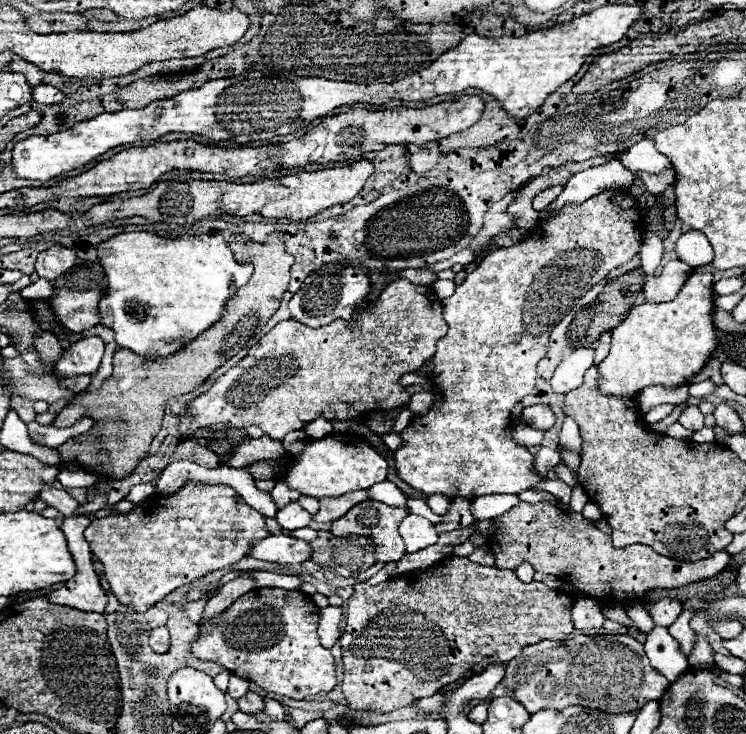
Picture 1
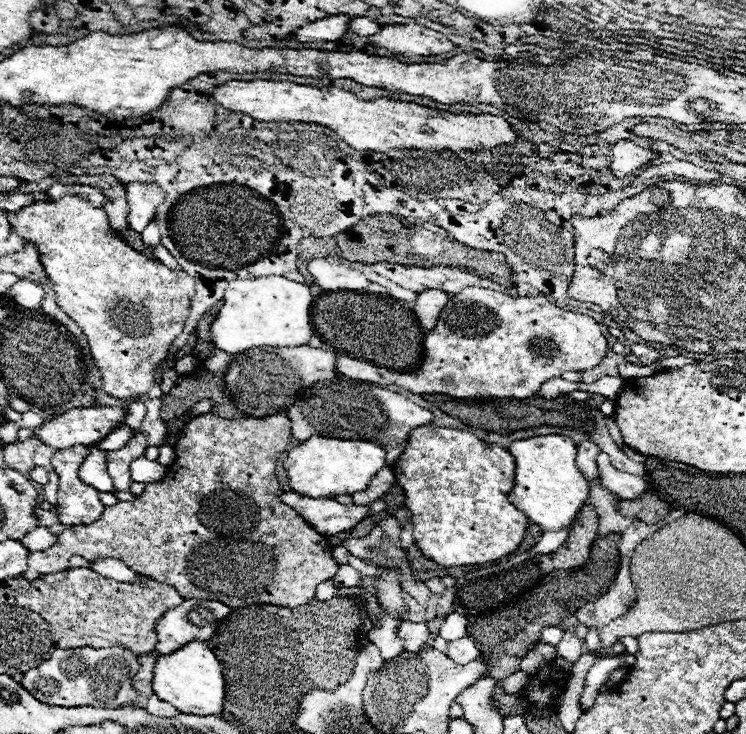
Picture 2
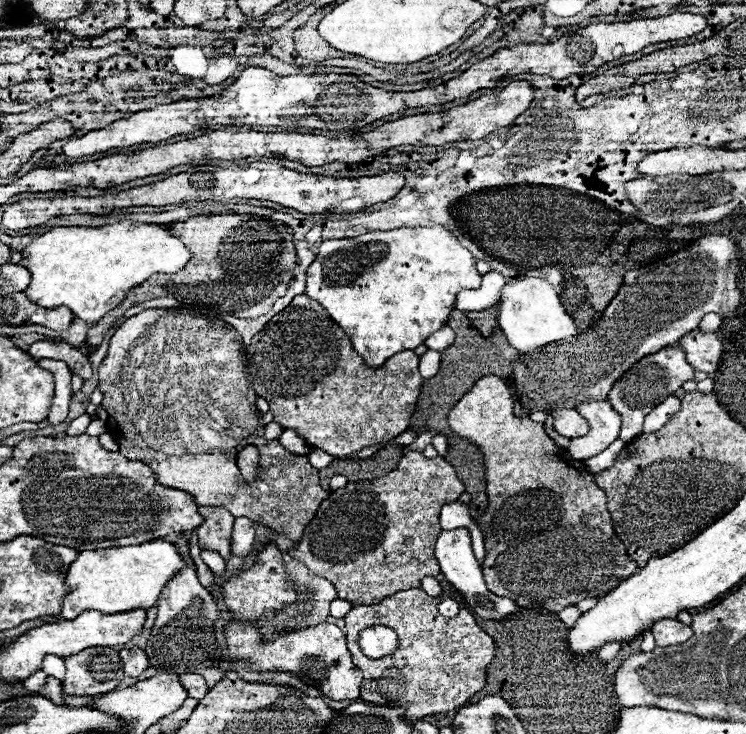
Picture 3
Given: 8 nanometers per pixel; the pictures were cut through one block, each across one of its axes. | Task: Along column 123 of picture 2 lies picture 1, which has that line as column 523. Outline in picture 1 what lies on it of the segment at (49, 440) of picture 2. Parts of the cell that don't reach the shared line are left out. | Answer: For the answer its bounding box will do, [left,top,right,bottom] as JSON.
[522,404,554,432]

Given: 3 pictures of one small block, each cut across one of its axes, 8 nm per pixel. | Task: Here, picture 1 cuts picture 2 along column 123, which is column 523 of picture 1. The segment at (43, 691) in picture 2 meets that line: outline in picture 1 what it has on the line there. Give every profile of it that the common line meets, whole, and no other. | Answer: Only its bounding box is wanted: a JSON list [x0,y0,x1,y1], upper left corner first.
[504,634,670,714]

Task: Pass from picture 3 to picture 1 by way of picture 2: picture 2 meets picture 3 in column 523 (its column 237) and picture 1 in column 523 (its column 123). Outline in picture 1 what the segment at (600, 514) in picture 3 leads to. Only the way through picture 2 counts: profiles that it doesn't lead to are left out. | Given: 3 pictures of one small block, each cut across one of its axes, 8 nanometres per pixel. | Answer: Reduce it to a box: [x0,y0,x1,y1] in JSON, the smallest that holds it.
[486,500,730,600]

